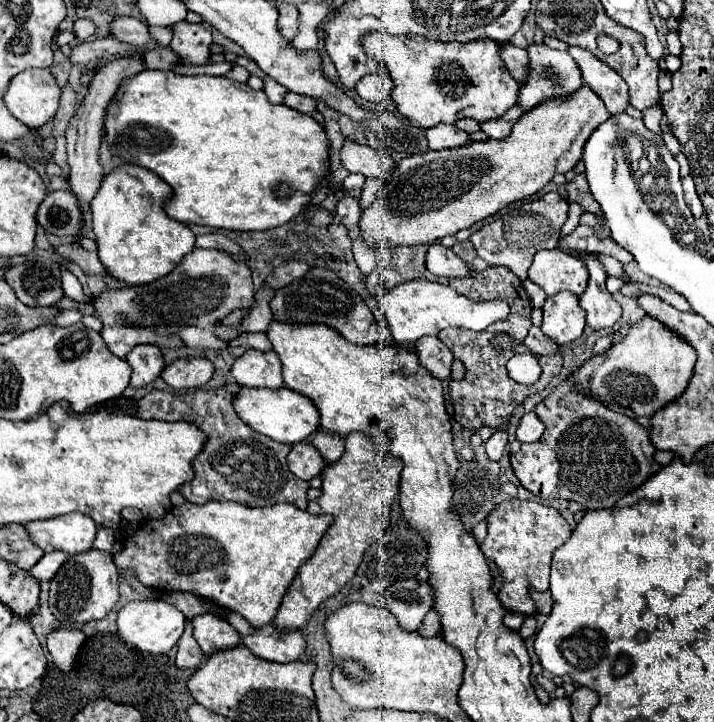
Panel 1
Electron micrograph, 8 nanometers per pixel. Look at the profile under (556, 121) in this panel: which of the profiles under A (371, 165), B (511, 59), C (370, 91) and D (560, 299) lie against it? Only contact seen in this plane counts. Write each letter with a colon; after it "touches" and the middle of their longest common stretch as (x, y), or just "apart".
A: touches (392, 177)
B: apart
C: apart
D: apart

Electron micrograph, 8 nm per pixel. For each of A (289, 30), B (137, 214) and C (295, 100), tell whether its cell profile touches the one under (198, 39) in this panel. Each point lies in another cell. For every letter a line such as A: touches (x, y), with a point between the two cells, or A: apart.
A: apart
B: apart
C: apart

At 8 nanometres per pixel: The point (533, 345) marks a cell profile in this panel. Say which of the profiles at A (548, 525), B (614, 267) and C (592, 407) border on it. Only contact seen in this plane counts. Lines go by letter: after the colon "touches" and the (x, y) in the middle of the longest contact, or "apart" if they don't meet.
A: apart
B: apart
C: apart

